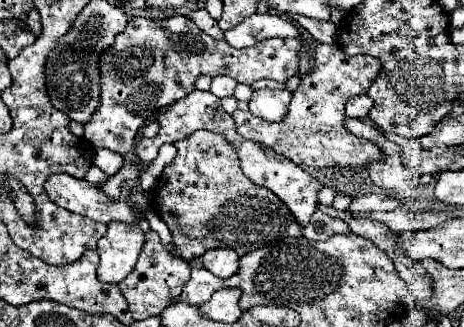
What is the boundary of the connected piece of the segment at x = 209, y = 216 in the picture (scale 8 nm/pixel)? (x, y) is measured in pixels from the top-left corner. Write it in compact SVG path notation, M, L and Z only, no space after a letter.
M198 131L186 137L186 141L176 141L176 149L178 155L170 165L166 165L162 177L158 179L152 201L154 211L160 213L160 219L170 227L174 245L184 259L192 261L196 257L202 257L206 249L216 247L234 249L242 257L262 245L268 245L268 241L276 241L278 237L302 237L302 225L288 211L288 207L270 189L254 185L242 173L238 153L226 141L226 137L210 131Z

